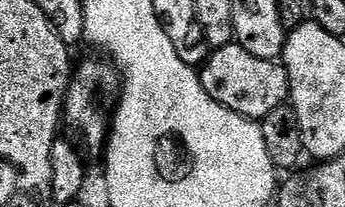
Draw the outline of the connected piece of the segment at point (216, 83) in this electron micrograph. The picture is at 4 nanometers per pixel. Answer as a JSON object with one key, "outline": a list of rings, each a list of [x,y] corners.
{"outline":[[[234,42],[212,51],[206,64],[202,65],[199,81],[205,86],[205,94],[209,94],[209,98],[229,111],[256,122],[262,122],[269,114],[273,114],[273,110],[288,103],[291,91],[287,70],[282,63],[253,58],[249,50]]]}

